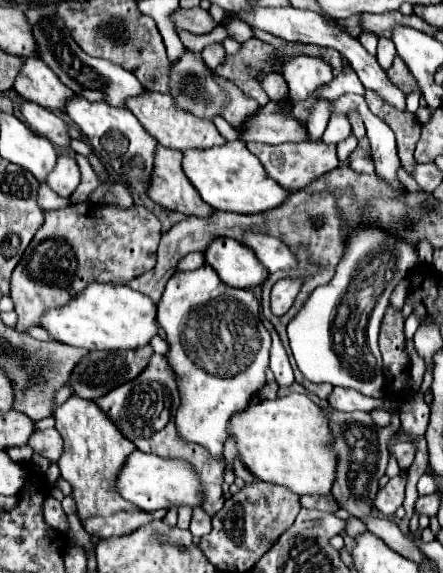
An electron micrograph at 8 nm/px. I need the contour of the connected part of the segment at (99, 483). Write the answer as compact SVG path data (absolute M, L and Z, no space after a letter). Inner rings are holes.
M71 396L67 402L63 402L57 408L53 416L57 420L55 428L59 430L65 442L65 452L57 464L61 468L61 476L73 488L71 498L75 500L77 516L87 534L99 540L127 536L133 534L143 524L161 520L167 514L167 510L159 510L159 512L139 510L135 504L119 496L117 476L123 464L127 462L127 456L135 450L135 446L121 436L121 432L115 428L115 424L111 424L107 414L99 410L99 406L95 406L91 400L81 400Z

